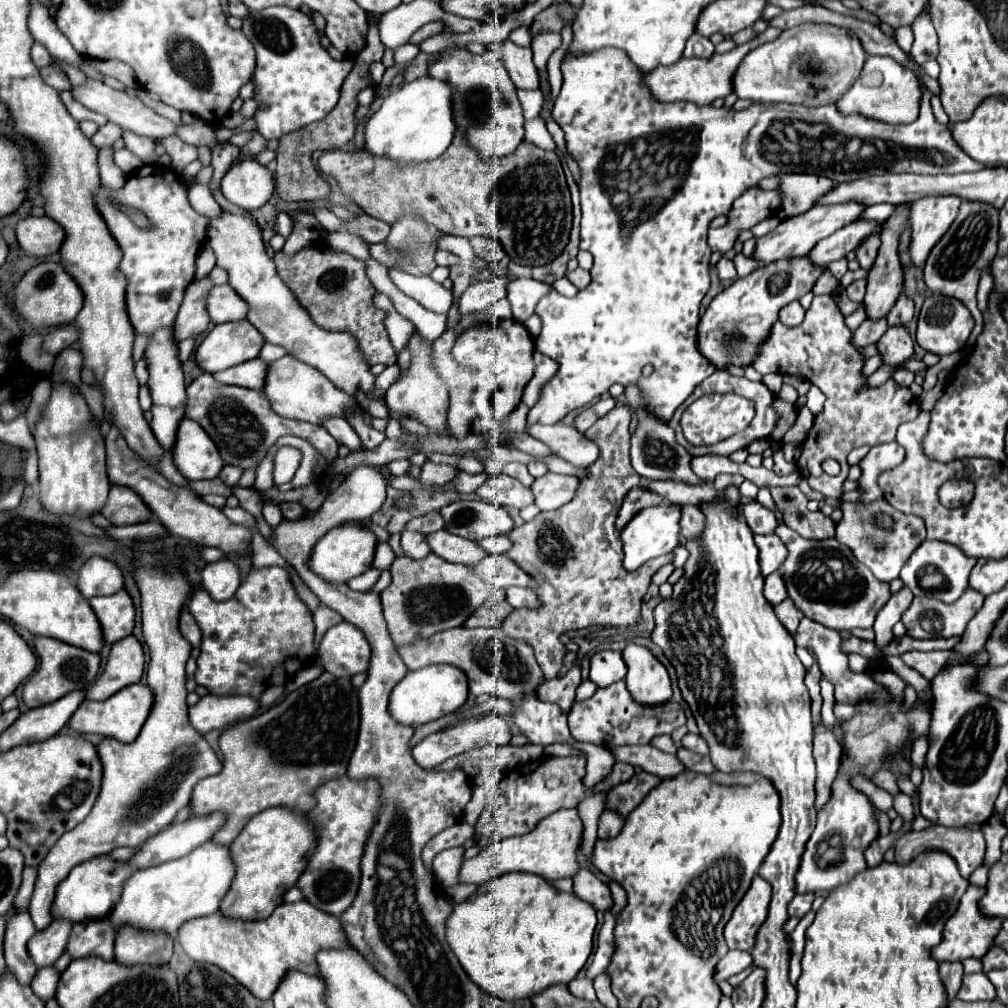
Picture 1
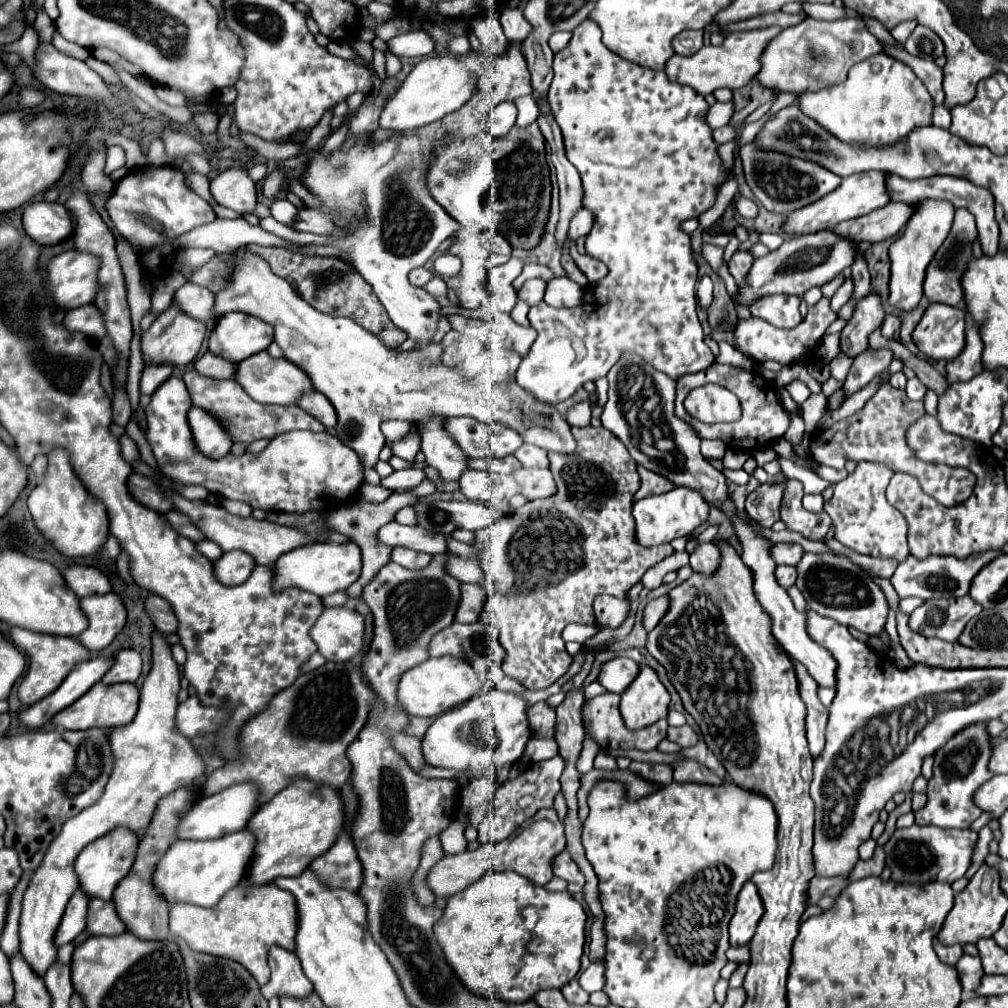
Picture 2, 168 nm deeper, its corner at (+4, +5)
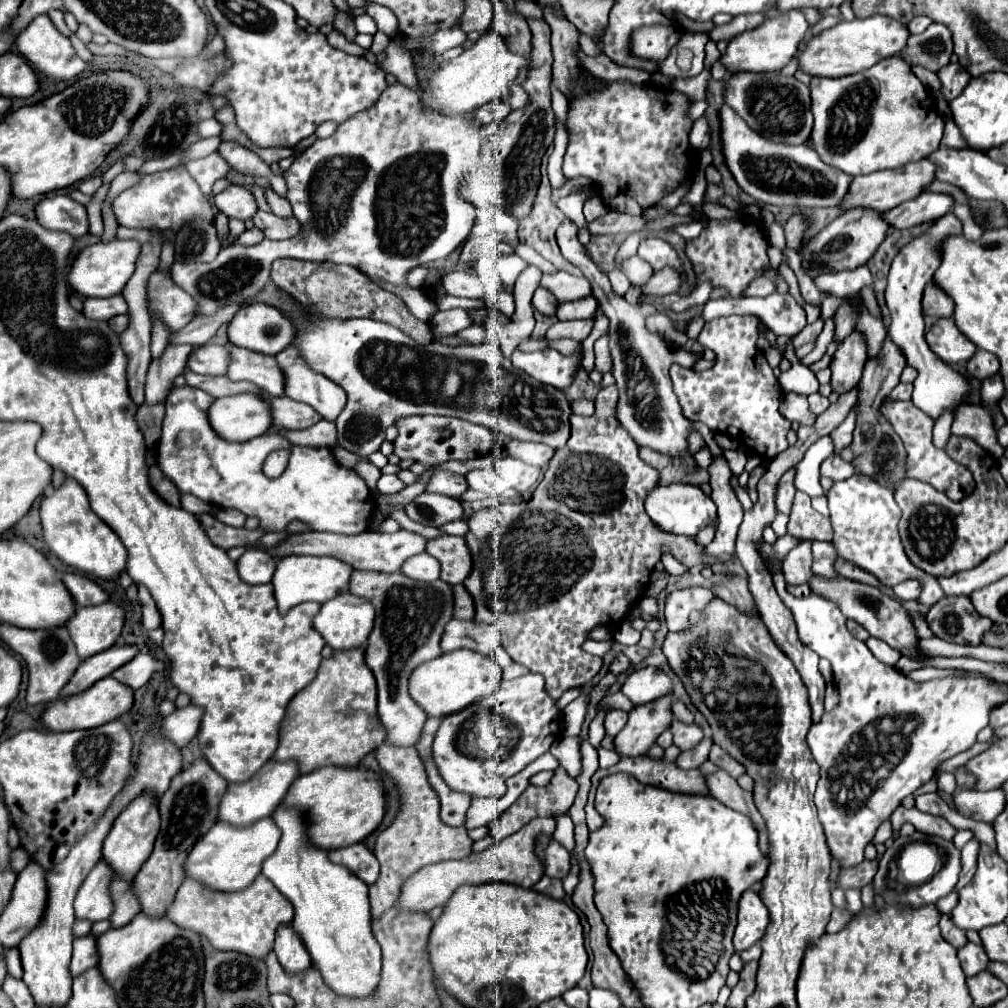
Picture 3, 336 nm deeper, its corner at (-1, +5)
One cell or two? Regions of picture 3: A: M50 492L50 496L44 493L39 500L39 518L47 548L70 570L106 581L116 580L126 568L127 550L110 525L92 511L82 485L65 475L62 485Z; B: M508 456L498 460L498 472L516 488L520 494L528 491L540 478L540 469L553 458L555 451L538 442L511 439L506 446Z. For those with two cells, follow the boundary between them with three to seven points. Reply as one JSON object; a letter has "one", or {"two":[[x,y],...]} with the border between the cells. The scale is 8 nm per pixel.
{"A":"one","B":{"two":[[508,456],[510,455],[540,467]]}}

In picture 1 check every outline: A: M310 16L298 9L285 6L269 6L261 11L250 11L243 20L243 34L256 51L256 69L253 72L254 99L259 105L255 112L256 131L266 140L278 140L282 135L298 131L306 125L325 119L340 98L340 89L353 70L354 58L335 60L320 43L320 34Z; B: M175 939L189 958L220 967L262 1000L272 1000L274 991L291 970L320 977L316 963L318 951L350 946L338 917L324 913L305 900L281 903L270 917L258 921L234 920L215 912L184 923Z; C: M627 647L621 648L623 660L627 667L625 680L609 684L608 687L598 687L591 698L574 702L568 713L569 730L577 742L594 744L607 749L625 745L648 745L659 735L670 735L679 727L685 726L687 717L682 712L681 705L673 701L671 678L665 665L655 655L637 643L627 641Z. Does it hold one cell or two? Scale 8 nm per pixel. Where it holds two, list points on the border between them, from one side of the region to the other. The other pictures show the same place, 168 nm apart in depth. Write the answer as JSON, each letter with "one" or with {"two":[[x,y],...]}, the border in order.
{"A":"one","B":"one","C":{"two":[[624,680],[625,688],[631,697],[638,702],[655,705],[671,699]]}}

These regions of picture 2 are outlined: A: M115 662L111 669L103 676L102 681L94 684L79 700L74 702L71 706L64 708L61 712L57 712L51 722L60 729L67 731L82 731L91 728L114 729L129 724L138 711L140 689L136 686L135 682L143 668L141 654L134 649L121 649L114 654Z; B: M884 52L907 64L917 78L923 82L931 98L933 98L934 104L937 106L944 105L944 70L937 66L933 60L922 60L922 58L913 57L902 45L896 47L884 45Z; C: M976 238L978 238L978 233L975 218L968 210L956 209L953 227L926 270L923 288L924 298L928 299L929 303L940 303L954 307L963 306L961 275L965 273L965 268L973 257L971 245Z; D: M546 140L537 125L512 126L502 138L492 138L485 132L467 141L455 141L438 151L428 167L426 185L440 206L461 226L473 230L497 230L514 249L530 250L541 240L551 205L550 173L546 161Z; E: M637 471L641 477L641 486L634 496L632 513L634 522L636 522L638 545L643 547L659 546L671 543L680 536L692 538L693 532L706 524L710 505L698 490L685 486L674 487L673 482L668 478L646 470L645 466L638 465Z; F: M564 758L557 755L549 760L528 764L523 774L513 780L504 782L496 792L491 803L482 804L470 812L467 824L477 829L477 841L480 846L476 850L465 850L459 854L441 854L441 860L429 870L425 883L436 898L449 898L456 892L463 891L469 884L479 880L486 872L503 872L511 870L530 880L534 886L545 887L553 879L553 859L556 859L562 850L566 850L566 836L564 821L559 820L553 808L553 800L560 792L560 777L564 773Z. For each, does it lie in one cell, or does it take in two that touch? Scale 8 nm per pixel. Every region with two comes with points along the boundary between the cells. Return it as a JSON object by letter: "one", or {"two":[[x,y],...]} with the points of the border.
{"A":{"two":[[101,681],[106,684],[118,682],[134,683]]},"B":"one","C":"one","D":"one","E":{"two":[[673,487],[662,493],[641,497],[634,501]]},"F":{"two":[[552,807],[539,809],[527,820],[523,821],[509,837],[480,845]]}}

